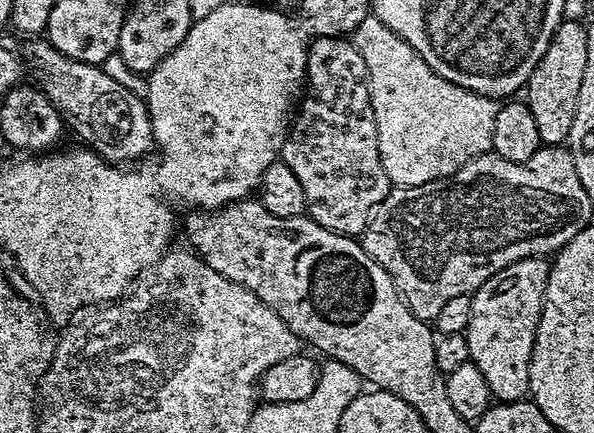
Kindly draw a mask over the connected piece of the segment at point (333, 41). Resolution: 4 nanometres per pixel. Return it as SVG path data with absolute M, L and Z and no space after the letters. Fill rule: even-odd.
M321 34L310 43L305 67L307 83L303 88L305 97L292 117L279 158L291 166L295 178L299 178L303 185L305 210L310 218L340 236L357 238L369 225L373 211L381 205L383 198L387 198L391 185L379 154L379 134L375 110L371 106L367 66L352 39L340 40L339 37L337 34Z

